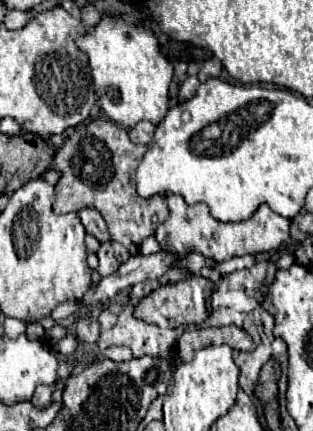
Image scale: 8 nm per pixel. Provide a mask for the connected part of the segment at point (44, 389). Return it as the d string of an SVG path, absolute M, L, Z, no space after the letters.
M39 385L33 393L33 399L31 403L37 405L37 407L45 407L51 403L51 393L53 393L53 387L47 387L47 385Z

